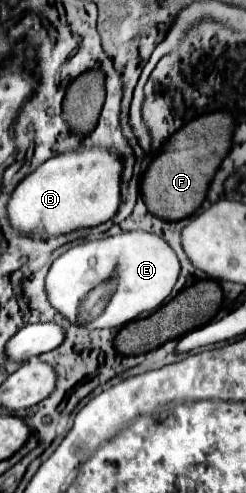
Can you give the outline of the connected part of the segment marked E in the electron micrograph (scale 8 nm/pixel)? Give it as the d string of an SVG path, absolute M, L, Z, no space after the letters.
M123 231L117 235L109 235L93 241L75 241L65 253L61 253L49 273L47 273L47 297L51 305L65 315L71 323L77 321L79 301L101 281L117 275L117 291L107 303L105 311L87 323L87 327L103 329L103 327L123 327L133 321L141 313L155 311L173 291L181 265L175 251L169 247L165 239L147 231Z

